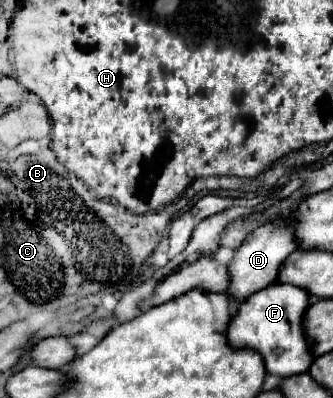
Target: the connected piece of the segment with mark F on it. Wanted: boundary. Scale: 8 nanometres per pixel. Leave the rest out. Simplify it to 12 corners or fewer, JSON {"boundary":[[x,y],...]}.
{"boundary":[[275,282],[235,308],[227,342],[287,378],[313,362],[309,294]]}

